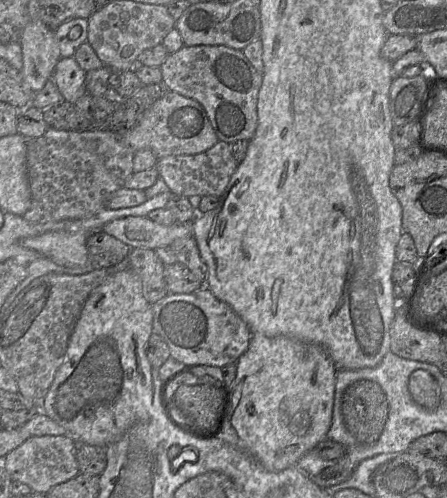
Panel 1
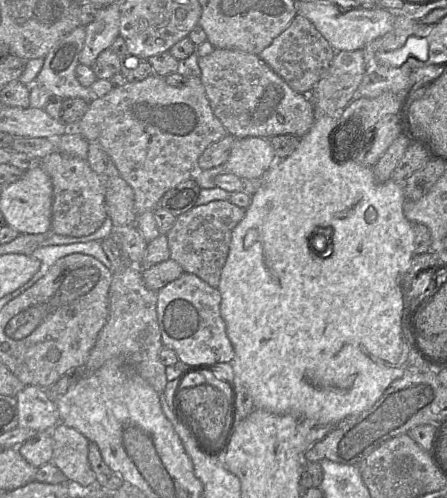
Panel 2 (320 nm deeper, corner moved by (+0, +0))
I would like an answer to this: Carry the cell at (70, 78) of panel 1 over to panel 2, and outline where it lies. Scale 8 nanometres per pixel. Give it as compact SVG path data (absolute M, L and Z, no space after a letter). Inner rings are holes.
M120 3L98 9L94 20L85 26L86 38L79 63L91 67L98 55L110 48L119 36Z

